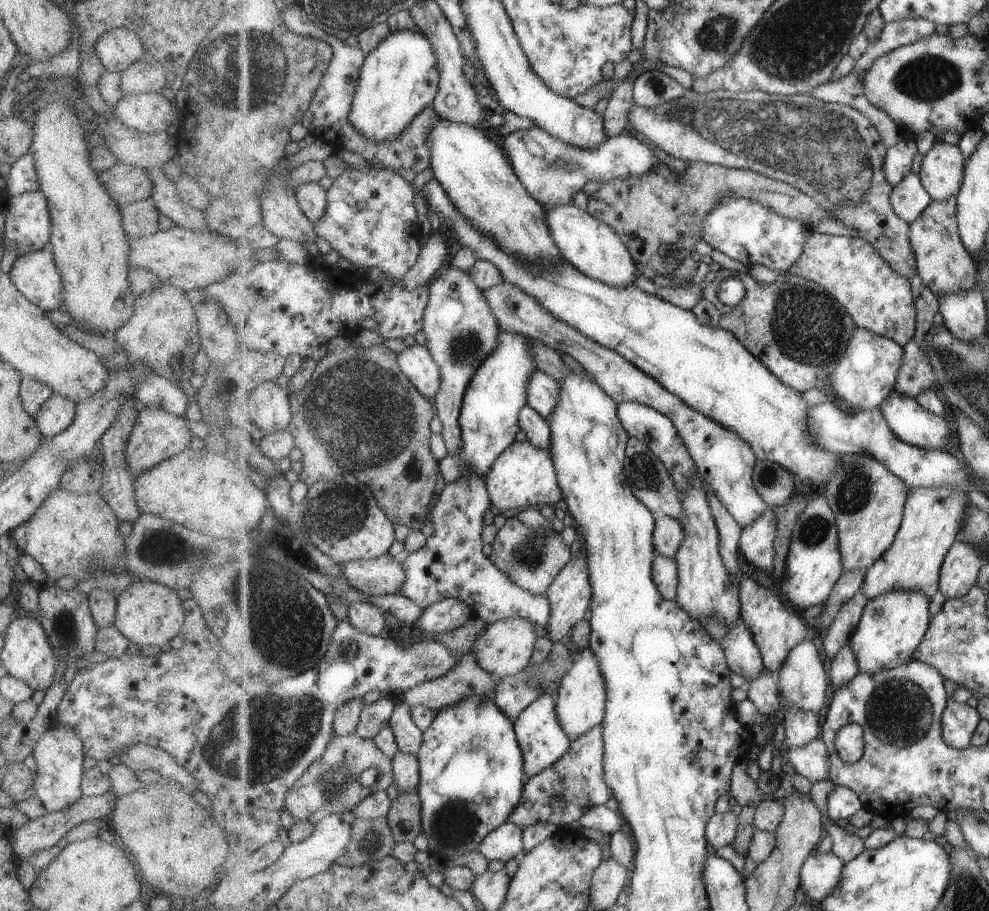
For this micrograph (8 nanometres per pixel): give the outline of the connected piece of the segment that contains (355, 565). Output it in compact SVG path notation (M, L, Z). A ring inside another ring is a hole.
M388 553L371 560L349 561L342 567L348 583L370 595L399 593L408 580L401 556Z

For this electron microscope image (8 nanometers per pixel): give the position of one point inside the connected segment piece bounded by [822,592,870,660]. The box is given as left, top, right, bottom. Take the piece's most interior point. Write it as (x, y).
(846, 622)

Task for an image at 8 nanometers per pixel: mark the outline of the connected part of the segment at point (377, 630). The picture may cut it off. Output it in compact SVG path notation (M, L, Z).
M365 601L350 604L348 619L353 626L359 628L365 634L379 637L389 633L383 610L374 604L366 603Z

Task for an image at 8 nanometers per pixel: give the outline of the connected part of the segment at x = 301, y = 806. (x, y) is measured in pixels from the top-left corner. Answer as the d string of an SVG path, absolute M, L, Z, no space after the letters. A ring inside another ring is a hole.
M334 735L324 756L317 759L291 787L286 796L285 808L297 821L309 821L316 825L326 816L349 813L370 794L385 791L394 779L394 759L378 747L374 739L352 735Z

